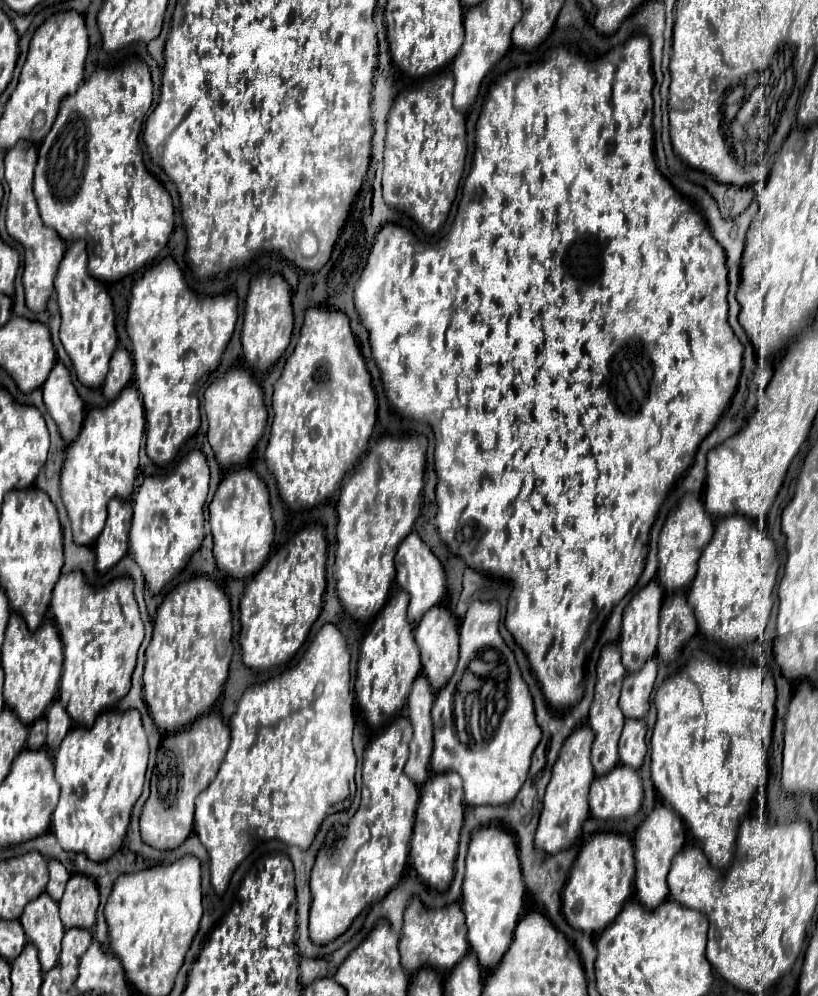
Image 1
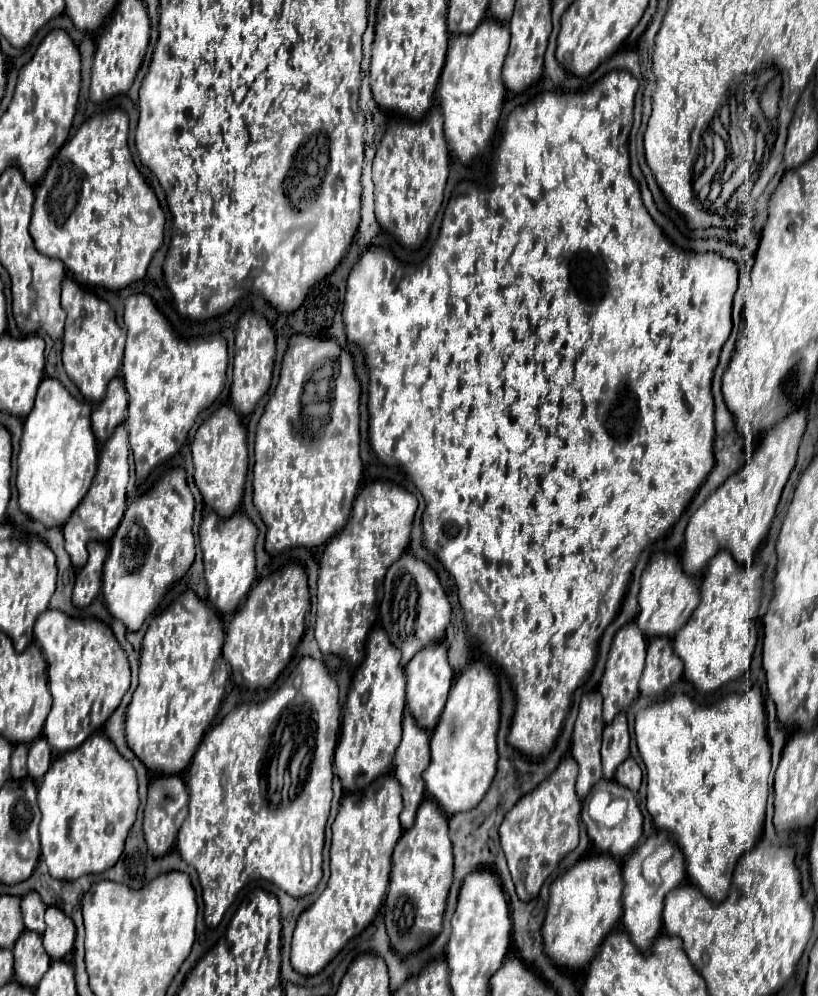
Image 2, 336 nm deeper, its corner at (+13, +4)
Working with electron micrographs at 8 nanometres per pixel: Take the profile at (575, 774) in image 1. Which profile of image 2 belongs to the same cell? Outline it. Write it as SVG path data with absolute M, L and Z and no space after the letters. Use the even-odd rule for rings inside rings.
M565 756L551 776L511 808L499 830L501 846L507 856L517 894L523 902L529 902L539 894L545 878L559 866L567 852L575 850L579 842L581 800L575 792L575 778L577 762L573 756Z

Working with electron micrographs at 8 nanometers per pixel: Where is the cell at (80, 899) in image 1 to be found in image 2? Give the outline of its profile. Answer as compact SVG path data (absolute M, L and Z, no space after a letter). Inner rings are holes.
M47 906L43 946L53 960L63 960L71 954L75 942L75 924L57 906Z

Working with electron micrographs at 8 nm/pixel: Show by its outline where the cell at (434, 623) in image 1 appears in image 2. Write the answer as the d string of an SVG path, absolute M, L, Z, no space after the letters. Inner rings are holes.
M435 642L421 648L405 666L407 676L407 708L415 716L417 724L421 724L425 730L431 730L437 724L437 716L441 714L441 708L445 706L451 682L453 682L453 668L447 662L447 644Z

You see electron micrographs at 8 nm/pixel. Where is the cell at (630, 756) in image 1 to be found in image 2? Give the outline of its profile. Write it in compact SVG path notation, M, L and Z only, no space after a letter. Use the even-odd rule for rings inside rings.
M631 756L617 766L615 780L617 780L619 784L625 784L625 786L627 786L629 790L633 790L633 792L639 790L639 786L641 786L641 768L637 766L637 762L635 762Z

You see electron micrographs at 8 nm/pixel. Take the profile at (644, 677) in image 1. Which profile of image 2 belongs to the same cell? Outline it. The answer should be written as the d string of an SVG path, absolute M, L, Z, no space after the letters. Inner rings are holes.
M621 712L615 716L611 724L603 728L601 758L603 758L605 778L613 778L617 764L621 764L625 756L629 756L629 732L627 732L627 716L625 712Z

